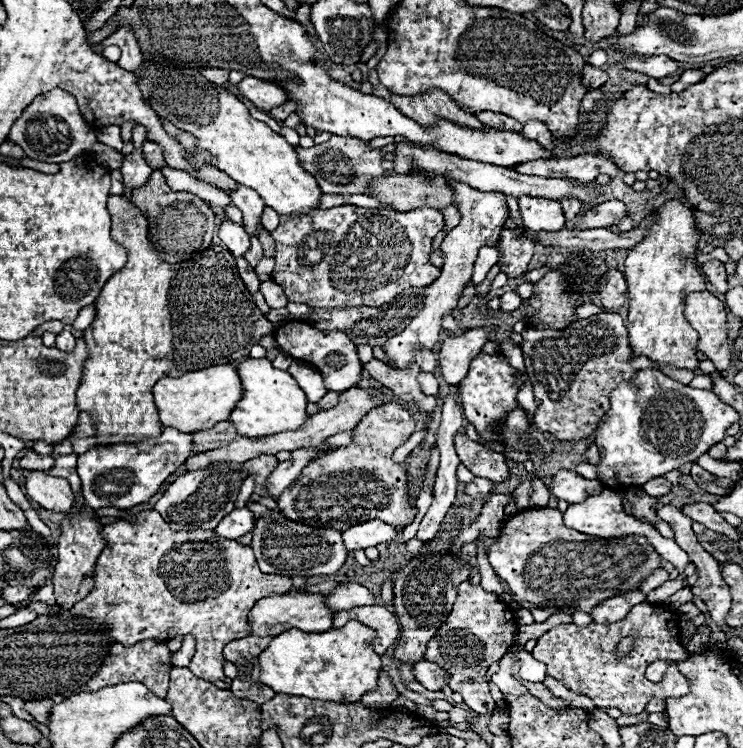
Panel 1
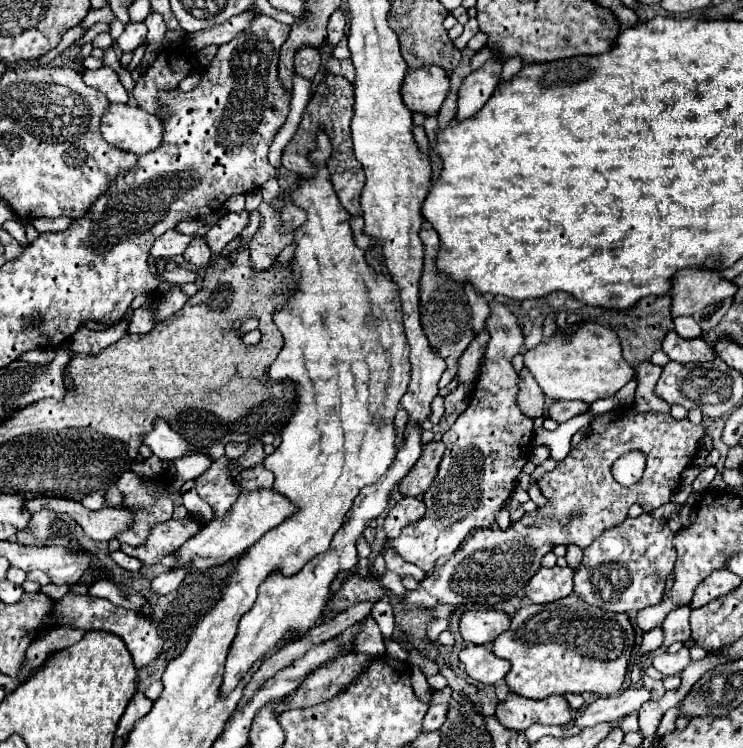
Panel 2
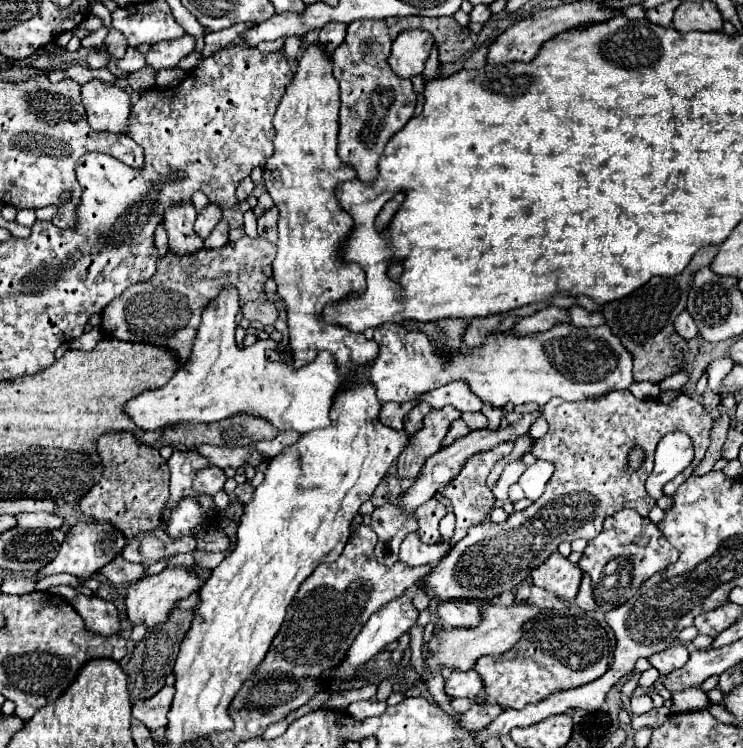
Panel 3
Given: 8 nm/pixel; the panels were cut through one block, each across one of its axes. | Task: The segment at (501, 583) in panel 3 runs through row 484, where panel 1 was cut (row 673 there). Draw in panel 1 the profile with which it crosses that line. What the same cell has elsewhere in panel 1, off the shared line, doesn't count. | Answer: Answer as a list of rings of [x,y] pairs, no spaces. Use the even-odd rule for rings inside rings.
[[[636,604],[626,618],[614,624],[562,624],[538,638],[532,656],[546,664],[546,674],[560,680],[572,692],[588,696],[596,702],[598,708],[618,708],[624,714],[640,714],[650,698],[676,698],[688,694],[688,682],[678,674],[678,664],[690,654],[678,644],[680,628],[678,614],[662,610],[652,604]],[[632,636],[632,652],[624,658],[618,658],[616,646],[618,640]],[[656,660],[672,660],[665,678],[661,682],[646,680],[646,668]]]

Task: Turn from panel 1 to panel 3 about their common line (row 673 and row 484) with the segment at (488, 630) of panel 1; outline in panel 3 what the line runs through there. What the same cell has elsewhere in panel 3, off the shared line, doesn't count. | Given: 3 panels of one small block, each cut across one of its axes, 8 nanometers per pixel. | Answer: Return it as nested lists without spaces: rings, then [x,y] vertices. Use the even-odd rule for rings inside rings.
[[[502,442],[502,444],[498,444],[498,446],[490,448],[490,450],[484,450],[484,452],[478,452],[478,454],[474,454],[474,456],[470,456],[470,458],[464,462],[460,474],[458,474],[448,486],[444,486],[444,488],[438,490],[444,498],[448,498],[448,500],[452,502],[454,514],[456,514],[456,528],[454,528],[454,536],[448,540],[450,544],[456,544],[458,540],[462,540],[462,538],[466,536],[468,528],[470,528],[470,526],[476,526],[476,524],[480,524],[480,522],[484,522],[486,516],[490,514],[490,510],[494,508],[494,502],[496,502],[496,500],[494,500],[494,496],[492,496],[492,490],[486,486],[486,478],[488,478],[488,474],[492,472],[494,464],[496,464],[500,458],[504,458],[506,454],[510,454],[512,448],[514,448],[514,442]]]

